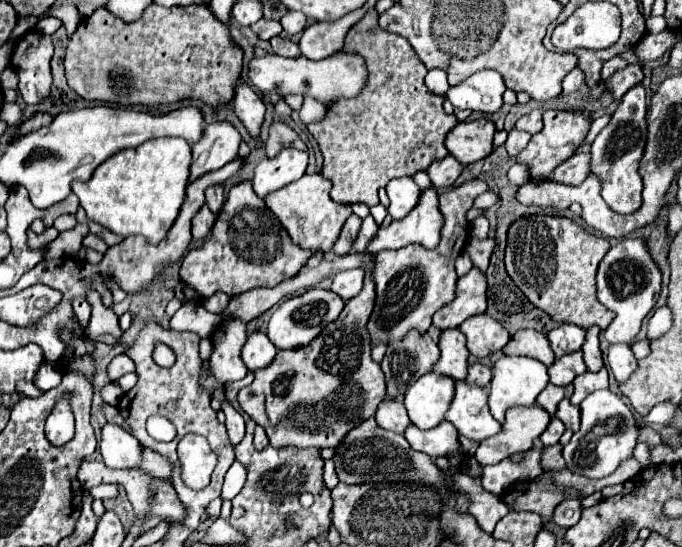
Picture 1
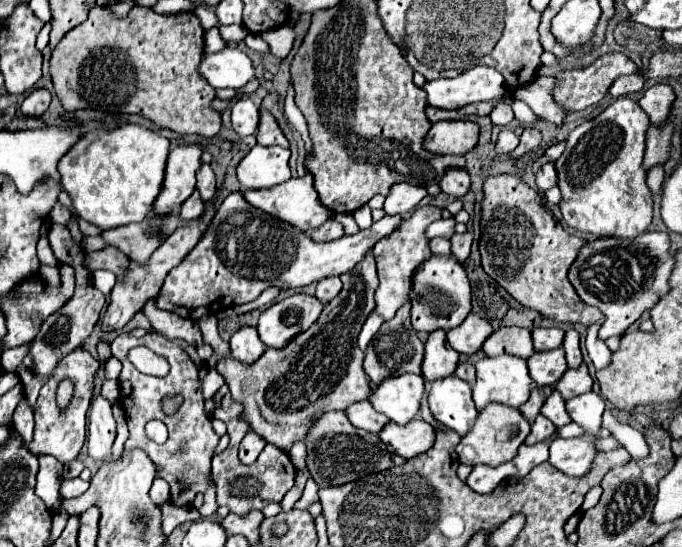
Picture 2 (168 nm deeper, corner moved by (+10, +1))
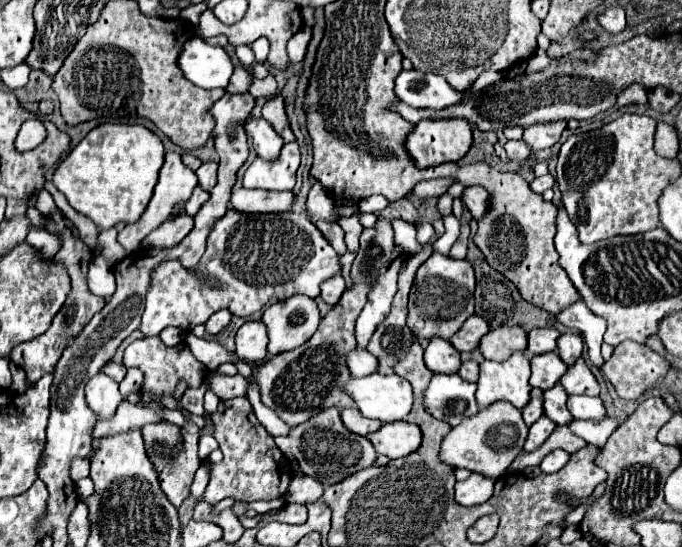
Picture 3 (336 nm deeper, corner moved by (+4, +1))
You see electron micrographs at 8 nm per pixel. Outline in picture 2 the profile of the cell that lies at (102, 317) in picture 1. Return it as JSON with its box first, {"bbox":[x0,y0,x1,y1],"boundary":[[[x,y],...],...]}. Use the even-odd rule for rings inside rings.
{"bbox":[37,236,59,267],"boundary":[[[46,236],[39,237],[37,243],[37,255],[41,264],[48,266],[56,266],[59,267],[58,262],[56,262],[56,258],[50,248],[48,238]]]}

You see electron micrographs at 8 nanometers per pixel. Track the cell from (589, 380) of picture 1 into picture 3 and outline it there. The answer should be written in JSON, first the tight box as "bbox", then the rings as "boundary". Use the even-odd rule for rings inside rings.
{"bbox":[560,358,600,396],"boundary":[[[580,358],[576,364],[568,368],[568,372],[560,378],[560,384],[564,386],[564,390],[582,390],[582,392],[566,392],[566,394],[588,394],[588,396],[600,394],[600,384],[596,382],[590,368],[586,366],[584,358]]]}

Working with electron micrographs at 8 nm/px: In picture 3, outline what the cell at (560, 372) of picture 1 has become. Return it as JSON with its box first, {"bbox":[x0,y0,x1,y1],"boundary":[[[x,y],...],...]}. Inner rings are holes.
{"bbox":[530,352,568,390],"boundary":[[[556,352],[538,354],[532,358],[532,378],[530,384],[542,390],[552,388],[564,374],[568,366],[562,362],[562,358]]]}

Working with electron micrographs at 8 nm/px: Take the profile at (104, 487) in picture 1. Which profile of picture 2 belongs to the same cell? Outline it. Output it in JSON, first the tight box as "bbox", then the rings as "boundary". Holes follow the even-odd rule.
{"bbox":[60,477,90,499],"boundary":[[[80,477],[73,479],[64,478],[60,486],[60,495],[62,499],[76,498],[86,492],[89,486],[90,482],[83,481]]]}

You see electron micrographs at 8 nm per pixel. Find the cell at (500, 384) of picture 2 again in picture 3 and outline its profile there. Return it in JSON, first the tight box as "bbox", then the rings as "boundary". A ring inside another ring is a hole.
{"bbox":[476,352,530,408],"boundary":[[[524,352],[512,354],[504,362],[484,360],[480,364],[480,378],[476,400],[486,408],[498,400],[506,400],[516,408],[524,408],[530,400],[530,358]]]}

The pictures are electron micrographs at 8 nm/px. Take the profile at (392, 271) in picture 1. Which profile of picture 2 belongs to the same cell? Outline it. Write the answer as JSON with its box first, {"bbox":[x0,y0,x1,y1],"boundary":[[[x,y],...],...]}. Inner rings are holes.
{"bbox":[374,204,442,320],"boundary":[[[430,204],[416,208],[412,212],[412,216],[406,218],[398,230],[394,230],[388,238],[382,238],[374,246],[376,270],[378,270],[378,278],[380,278],[380,286],[376,288],[376,312],[380,316],[384,316],[384,320],[394,318],[398,306],[402,306],[404,302],[410,302],[408,290],[410,290],[412,274],[414,274],[416,266],[420,266],[420,262],[424,262],[432,256],[432,252],[428,250],[428,240],[424,236],[424,230],[434,220],[440,220],[440,212],[442,210],[438,206],[430,206]]]}

